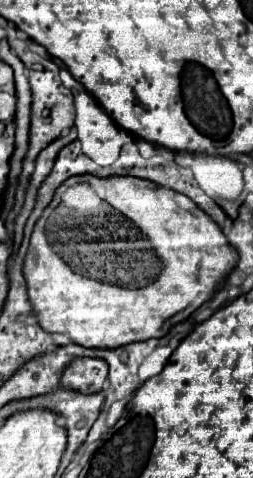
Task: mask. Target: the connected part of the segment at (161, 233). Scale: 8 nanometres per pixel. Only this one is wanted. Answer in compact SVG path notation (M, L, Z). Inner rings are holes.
M91 174L69 178L61 184L59 194L79 182L87 182L99 198L135 222L161 260L161 276L143 288L123 288L79 276L47 244L43 234L45 220L41 218L31 234L23 262L23 276L33 314L43 330L51 334L67 334L73 342L87 348L115 348L129 342L161 338L169 330L163 326L165 320L171 316L183 320L195 312L213 296L213 290L217 288L213 280L221 280L235 266L235 252L227 248L221 228L187 196L135 176L97 178ZM205 268L219 268L217 276L213 270L209 272Z

